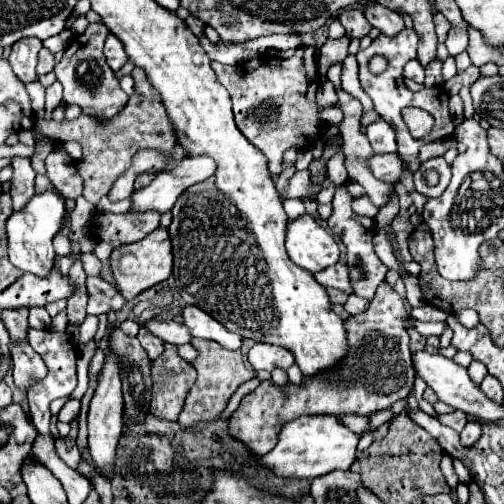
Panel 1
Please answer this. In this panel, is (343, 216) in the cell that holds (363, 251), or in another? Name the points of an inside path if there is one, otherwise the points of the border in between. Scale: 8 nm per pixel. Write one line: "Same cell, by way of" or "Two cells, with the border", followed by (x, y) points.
Same cell, by way of (345, 223)

